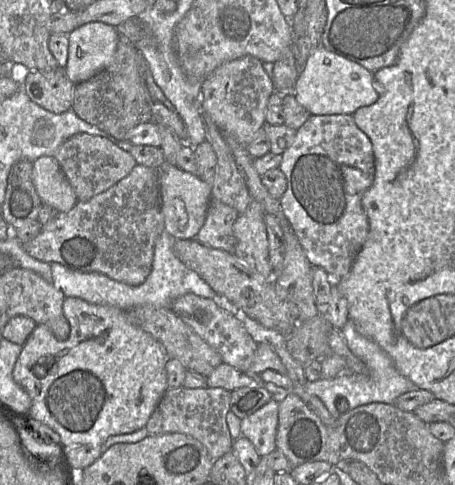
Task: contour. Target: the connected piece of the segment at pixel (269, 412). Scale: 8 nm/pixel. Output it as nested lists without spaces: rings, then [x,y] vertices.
[[[272,399],[253,414],[241,419],[241,435],[254,445],[260,457],[276,449],[278,408],[278,402]]]

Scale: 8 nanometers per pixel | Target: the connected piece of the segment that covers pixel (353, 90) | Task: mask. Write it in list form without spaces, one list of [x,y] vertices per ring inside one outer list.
[[[320,45],[306,59],[297,79],[294,96],[313,115],[352,115],[357,109],[372,105],[378,100],[379,93],[373,82],[373,72]]]

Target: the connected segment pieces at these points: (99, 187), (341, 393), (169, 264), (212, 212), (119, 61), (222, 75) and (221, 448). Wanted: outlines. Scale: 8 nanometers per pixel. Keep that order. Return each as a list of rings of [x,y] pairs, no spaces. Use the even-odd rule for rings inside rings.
[[[78,133],[65,140],[57,149],[54,158],[72,186],[78,201],[87,201],[106,191],[125,178],[137,165],[129,152],[121,150],[109,140]]]
[[[347,321],[342,334],[352,354],[366,365],[367,373],[341,372],[331,379],[307,381],[306,385],[306,392],[319,398],[333,417],[338,418],[341,415],[336,408],[337,399],[346,399],[350,409],[375,402],[394,405],[400,395],[416,389],[409,379],[397,371],[389,355],[375,341],[361,335],[352,321]]]
[[[163,231],[156,239],[152,268],[149,276],[139,286],[113,280],[108,276],[97,273],[81,273],[71,270],[59,263],[52,262],[51,270],[54,286],[61,290],[65,297],[78,297],[91,304],[112,305],[122,310],[134,306],[150,305],[158,308],[169,308],[173,301],[187,293],[194,293],[199,296],[213,298],[215,291],[196,272],[189,269],[173,252],[173,245],[177,238]]]
[[[212,197],[205,223],[196,238],[206,246],[233,254],[236,246],[234,224],[239,216],[235,208]]]
[[[121,38],[111,63],[89,80],[75,85],[71,110],[80,119],[121,141],[126,141],[127,134],[136,126],[153,122],[138,74],[141,59],[135,46]]]
[[[251,55],[243,56],[222,64],[201,82],[201,110],[221,132],[232,135],[239,143],[248,146],[266,124],[268,100],[275,91],[264,62]]]
[[[172,388],[167,389],[152,413],[145,428],[151,435],[163,433],[181,433],[188,435],[204,445],[208,455],[215,462],[224,454],[233,450],[226,415],[230,411],[230,393],[220,388]]]

